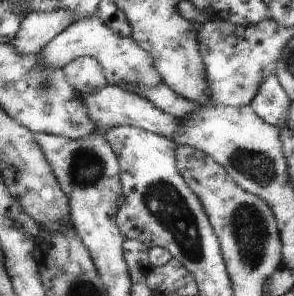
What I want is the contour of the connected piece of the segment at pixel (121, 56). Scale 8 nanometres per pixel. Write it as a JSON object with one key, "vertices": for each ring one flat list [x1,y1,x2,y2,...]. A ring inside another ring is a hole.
{"vertices":[[95,16,75,20,65,31,53,38,39,51,42,66,63,68,66,63,82,57,94,57,101,65,107,85,135,86,136,88,152,88,162,83,162,76,154,66,154,59,131,36,119,35,114,29,107,27]]}

